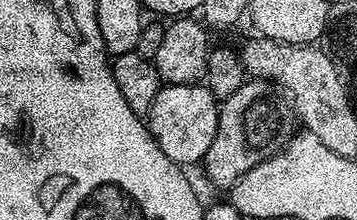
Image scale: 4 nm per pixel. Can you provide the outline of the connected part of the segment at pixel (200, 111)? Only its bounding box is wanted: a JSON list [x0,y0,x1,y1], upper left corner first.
[148,84,220,167]

